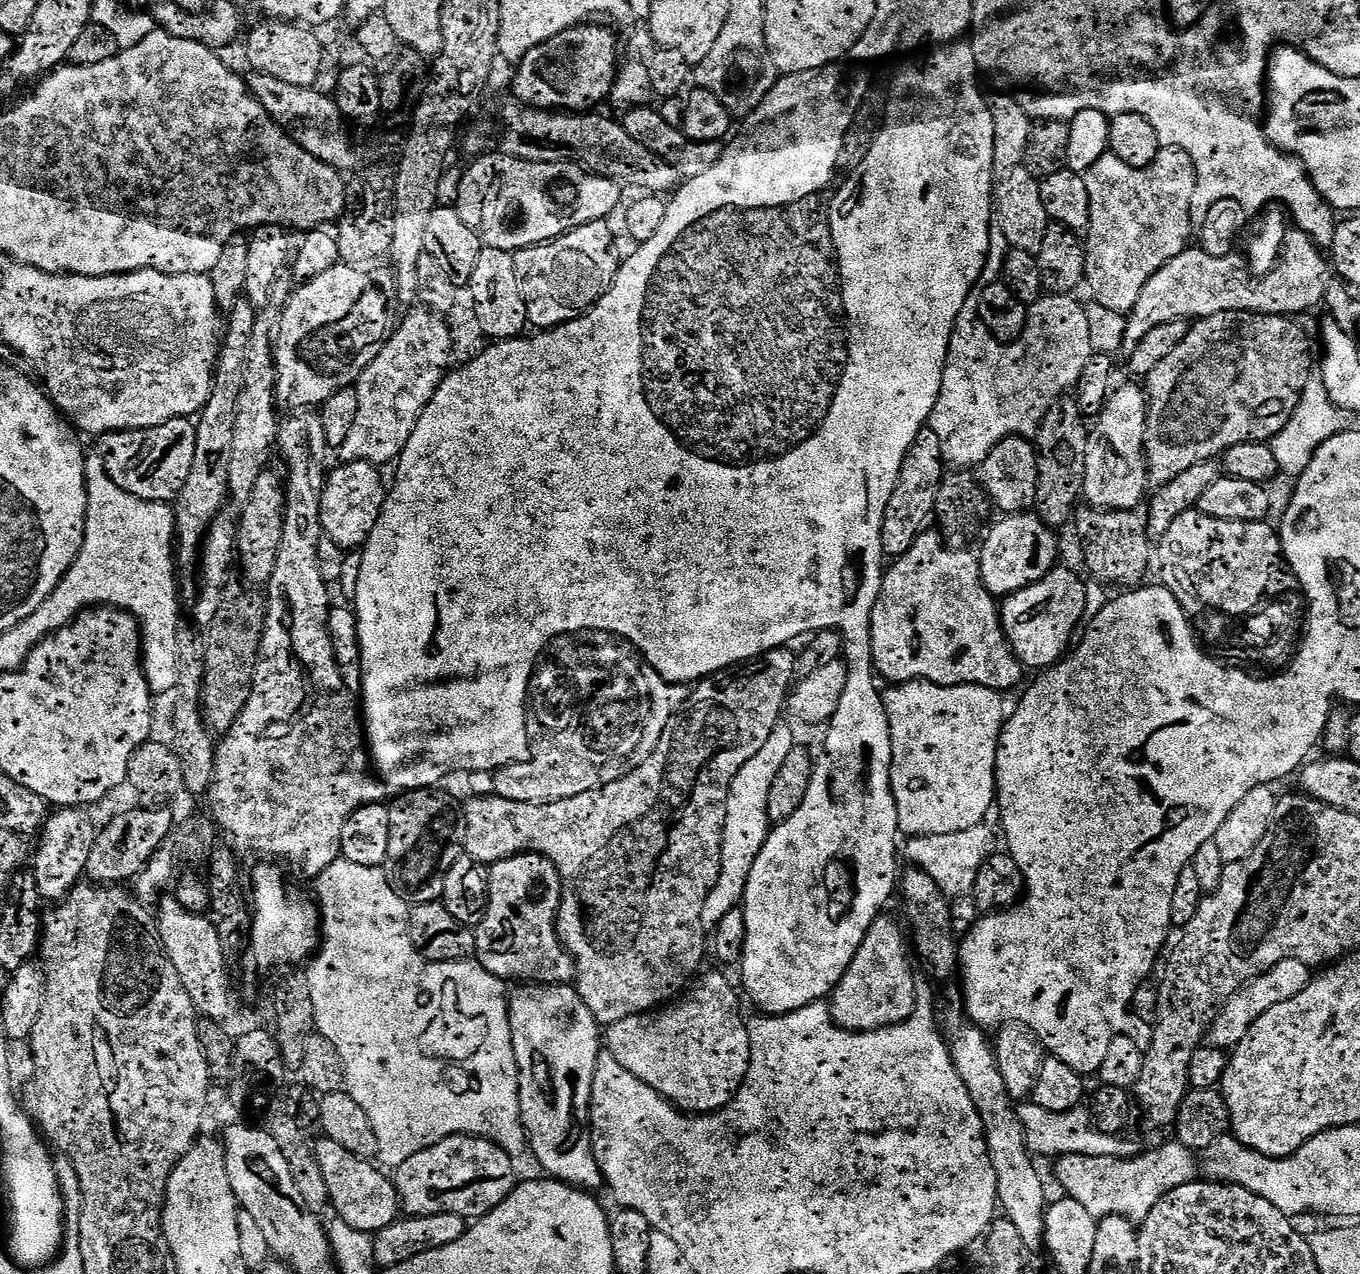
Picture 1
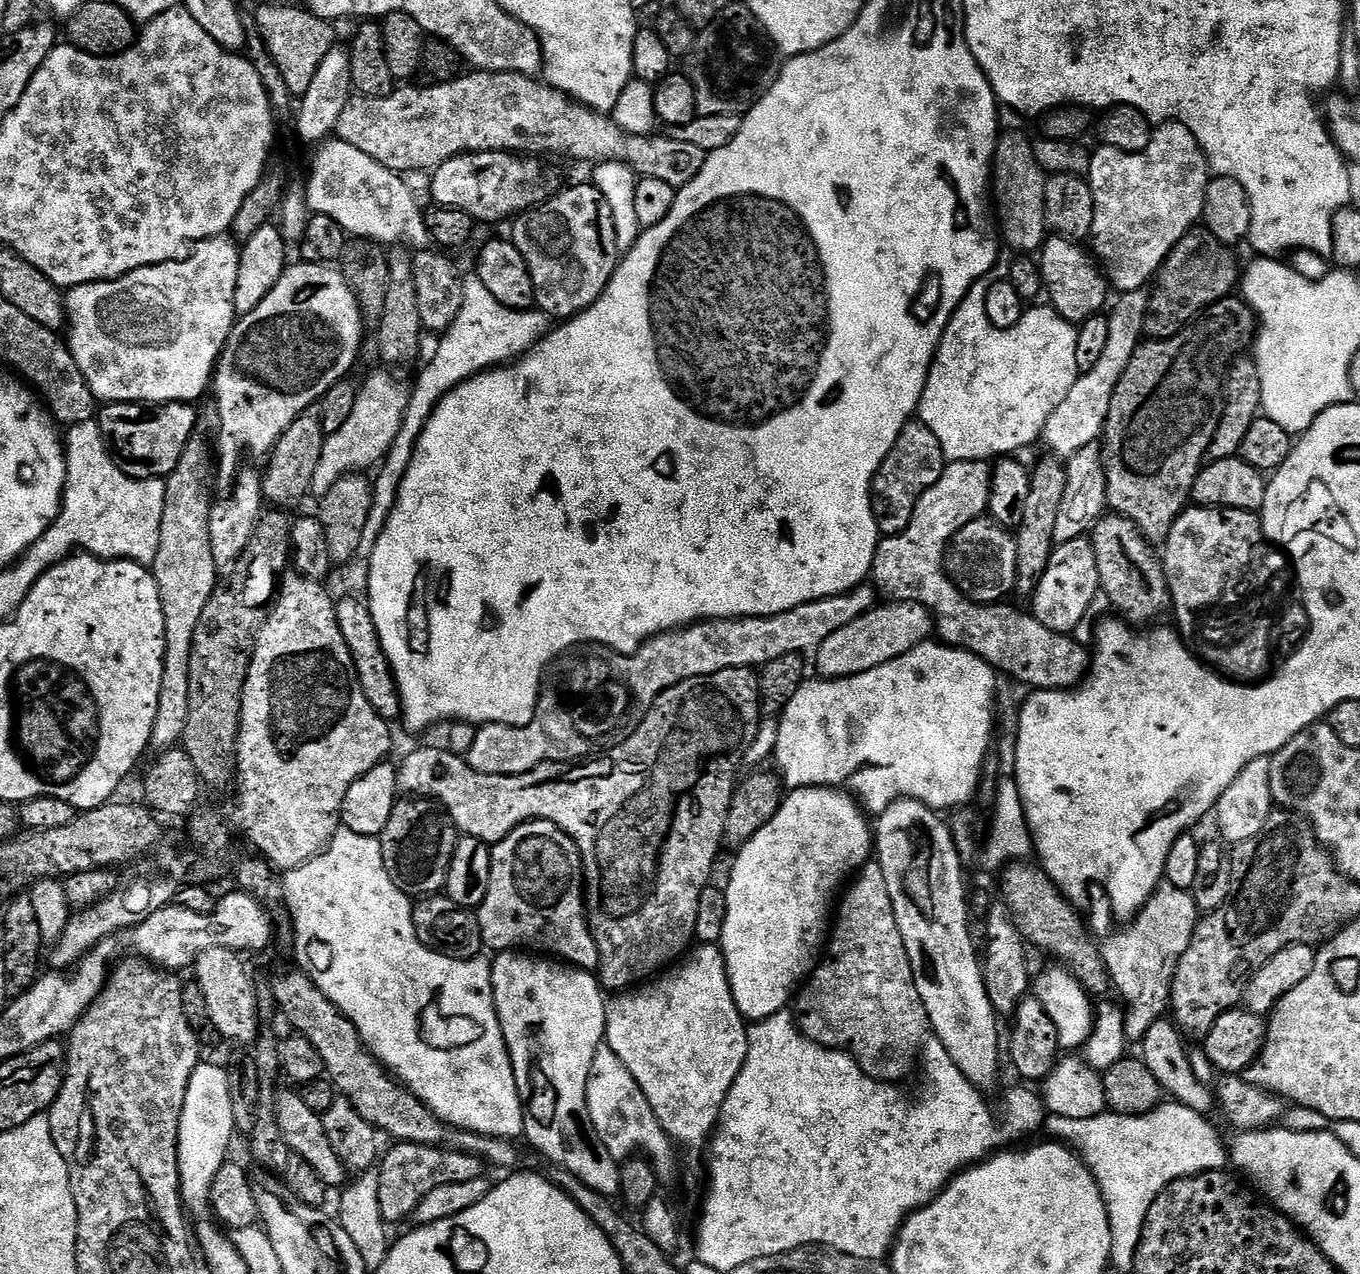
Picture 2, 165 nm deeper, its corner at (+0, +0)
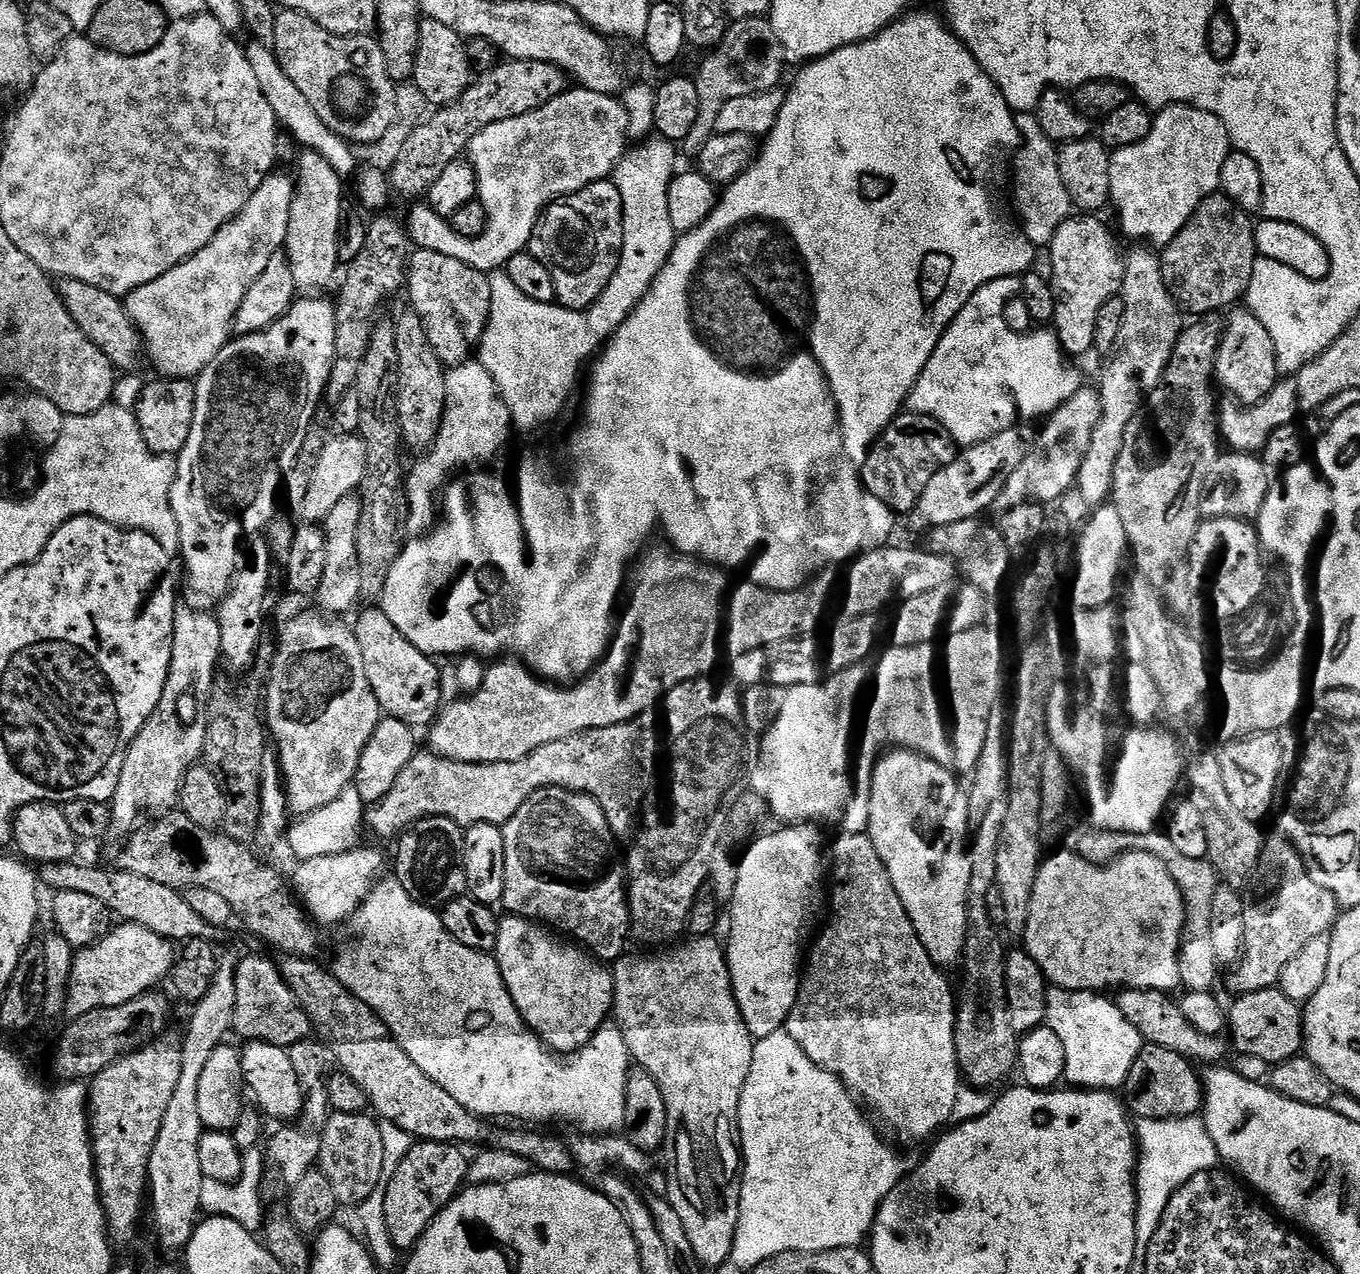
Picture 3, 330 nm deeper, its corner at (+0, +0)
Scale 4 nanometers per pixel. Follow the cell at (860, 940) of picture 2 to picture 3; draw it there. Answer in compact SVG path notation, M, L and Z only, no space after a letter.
M862 832L840 834L840 837L836 840L836 845L833 848L831 845L830 864L831 860L833 868L830 868L828 925L825 926L824 933L817 938L812 953L809 956L807 953L806 963L803 965L800 978L800 989L796 995L794 1006L788 1015L786 1030L790 1034L790 1038L794 1038L794 1042L798 1042L798 1046L802 1046L802 1050L806 1054L806 1058L810 1058L810 1062L814 1062L819 1068L825 1068L827 1072L837 1076L848 1087L849 1092L859 1097L869 1109L872 1107L892 1127L892 1132L898 1139L924 1140L927 1136L933 1135L932 1137L935 1137L945 1127L943 1124L952 1120L954 1102L958 1102L958 1094L962 1087L960 1063L956 1061L956 1010L958 1000L954 995L954 984L952 988L951 982L940 973L943 972L941 965L935 964L930 958L926 946L922 946L922 942L918 938L918 934L898 898L894 886L890 882L886 866L882 862L882 858L878 858L878 850L874 850L874 842L871 838Z

